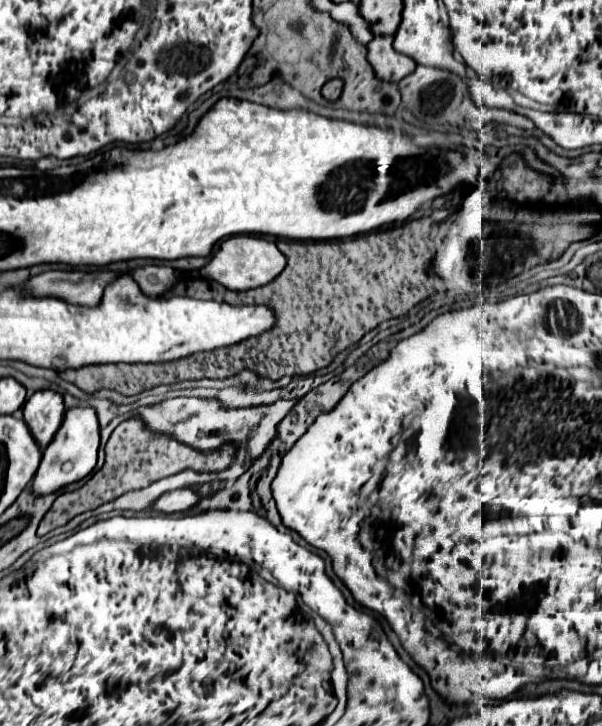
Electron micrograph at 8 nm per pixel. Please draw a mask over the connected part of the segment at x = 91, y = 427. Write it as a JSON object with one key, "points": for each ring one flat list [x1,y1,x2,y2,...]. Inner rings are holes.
{"points":[[89,406,69,408,65,412,65,420,63,420,61,428,57,430,53,442,43,452,43,460,41,460,35,480,33,480,33,492,51,494,75,480,85,478,97,464,97,450,101,444,99,432,101,432,101,426,99,426,95,408,89,408]]}

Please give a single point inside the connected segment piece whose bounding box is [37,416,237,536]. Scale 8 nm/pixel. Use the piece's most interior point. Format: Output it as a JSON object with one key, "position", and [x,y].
{"position":[137,456]}

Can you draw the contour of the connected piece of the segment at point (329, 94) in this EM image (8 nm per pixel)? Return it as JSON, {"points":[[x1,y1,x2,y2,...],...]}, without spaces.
{"points":[[333,78,333,80,329,80,329,82,325,82,325,86,323,86,323,96,327,98,327,100,337,100,339,98,339,94,341,94,341,88,343,88,343,82,339,80,339,78]]}

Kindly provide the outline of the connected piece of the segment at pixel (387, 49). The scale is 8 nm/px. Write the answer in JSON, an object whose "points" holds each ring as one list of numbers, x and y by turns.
{"points":[[375,36,371,44,367,44,367,50,367,60,381,80,399,82,403,76,411,74,417,68,417,62,411,56,395,52,393,36]]}

